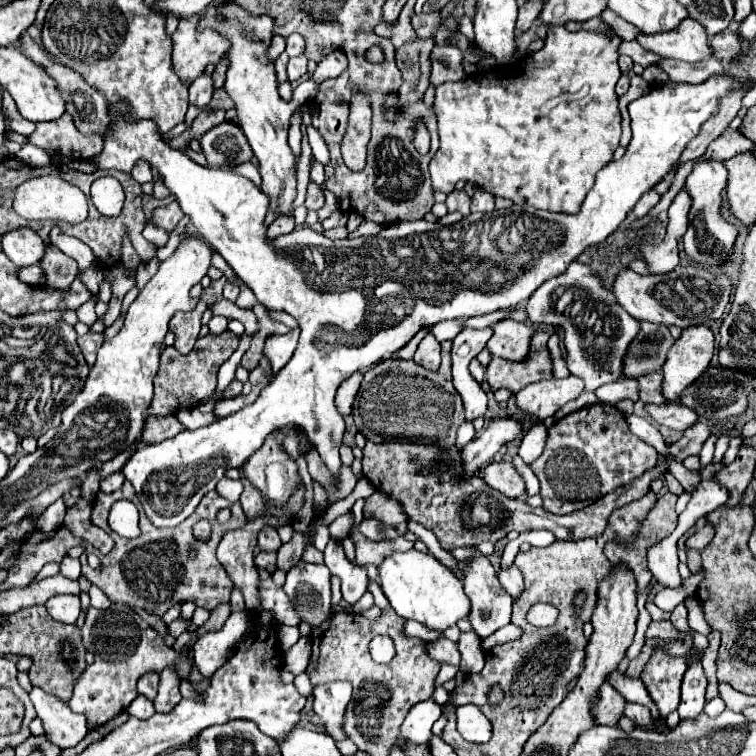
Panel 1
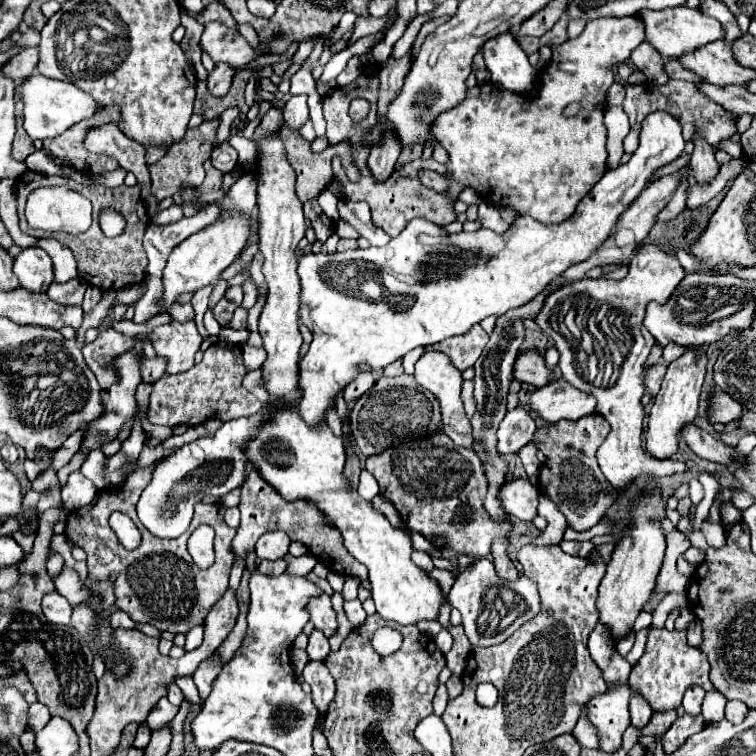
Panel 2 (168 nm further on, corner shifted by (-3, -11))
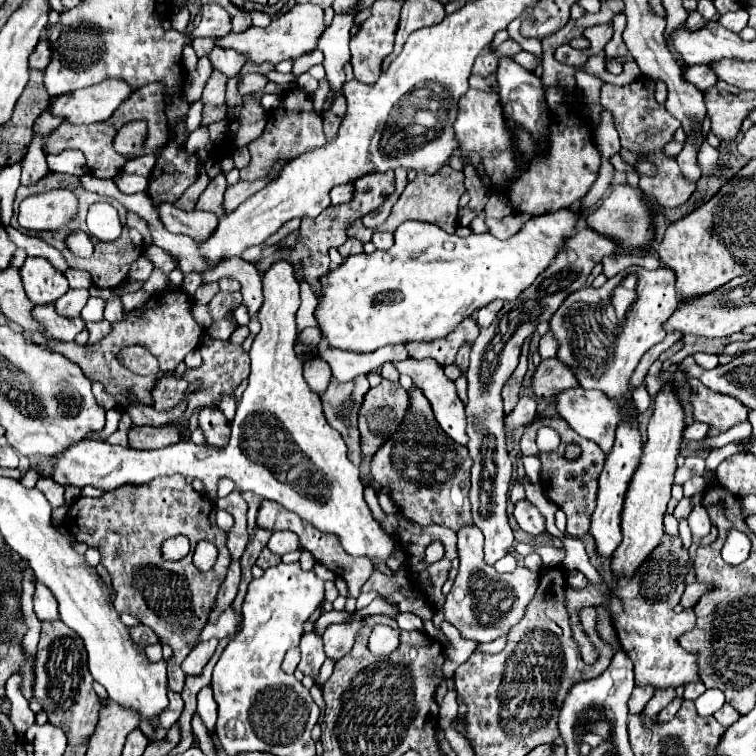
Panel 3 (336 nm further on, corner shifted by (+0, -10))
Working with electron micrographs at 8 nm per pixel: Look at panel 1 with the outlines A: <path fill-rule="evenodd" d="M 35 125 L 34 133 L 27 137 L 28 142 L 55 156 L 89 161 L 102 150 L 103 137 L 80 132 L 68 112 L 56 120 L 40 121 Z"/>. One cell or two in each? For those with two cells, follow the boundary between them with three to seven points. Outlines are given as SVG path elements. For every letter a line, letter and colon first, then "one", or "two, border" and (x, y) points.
A: one

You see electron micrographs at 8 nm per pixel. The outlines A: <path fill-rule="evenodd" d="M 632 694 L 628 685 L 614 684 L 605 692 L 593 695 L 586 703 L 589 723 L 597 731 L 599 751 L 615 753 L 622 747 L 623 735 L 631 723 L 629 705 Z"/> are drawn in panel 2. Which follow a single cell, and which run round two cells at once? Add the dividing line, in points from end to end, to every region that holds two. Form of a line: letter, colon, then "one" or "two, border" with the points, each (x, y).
A: one

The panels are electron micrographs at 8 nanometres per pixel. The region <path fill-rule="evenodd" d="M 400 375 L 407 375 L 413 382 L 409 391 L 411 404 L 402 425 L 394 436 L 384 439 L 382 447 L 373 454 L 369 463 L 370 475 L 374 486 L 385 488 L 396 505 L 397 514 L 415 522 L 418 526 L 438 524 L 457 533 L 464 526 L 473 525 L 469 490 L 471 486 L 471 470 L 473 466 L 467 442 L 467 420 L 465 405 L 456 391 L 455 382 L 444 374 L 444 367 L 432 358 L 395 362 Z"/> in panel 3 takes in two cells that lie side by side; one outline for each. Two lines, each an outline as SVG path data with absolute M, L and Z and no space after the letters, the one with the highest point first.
M412 357L401 360L401 362L395 362L395 367L400 375L409 376L411 382L413 382L413 387L418 387L430 401L436 422L446 432L447 436L450 436L452 440L462 446L467 445L469 438L466 433L465 405L457 394L455 382L444 374L444 367L432 358L417 359Z
M412 387L409 391L411 404L402 425L394 436L384 439L382 447L373 454L369 463L370 475L374 486L385 488L391 500L396 505L397 514L415 522L418 526L431 526L438 524L457 533L464 526L473 525L469 490L471 486L471 470L473 466L467 445L460 445L447 436L440 428L430 401L419 390Z

